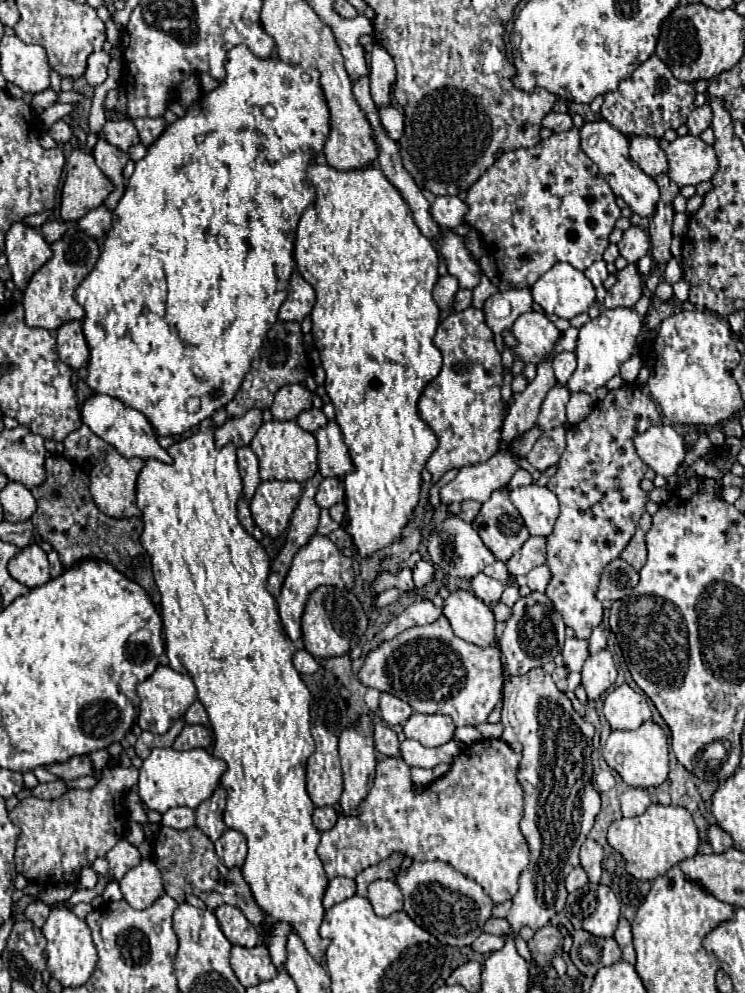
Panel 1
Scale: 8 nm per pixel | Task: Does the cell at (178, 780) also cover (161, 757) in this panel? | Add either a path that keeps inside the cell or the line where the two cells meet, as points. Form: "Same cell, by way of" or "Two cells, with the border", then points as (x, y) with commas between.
Same cell, by way of (170, 770)

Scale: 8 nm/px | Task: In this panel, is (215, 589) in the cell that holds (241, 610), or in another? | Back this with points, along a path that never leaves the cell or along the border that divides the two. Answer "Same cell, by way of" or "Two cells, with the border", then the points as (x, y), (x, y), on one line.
Same cell, by way of (228, 603), (222, 592)

